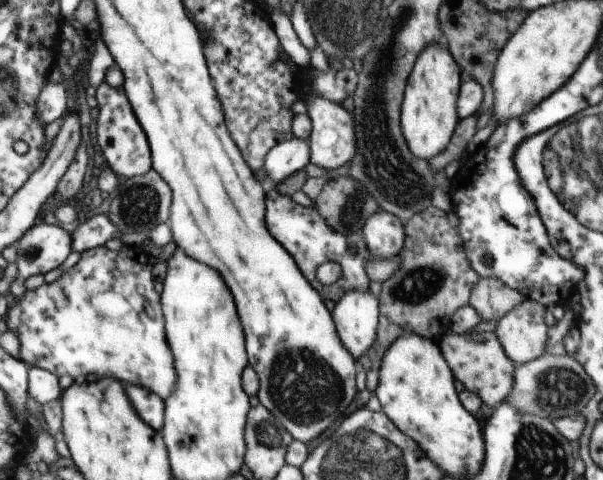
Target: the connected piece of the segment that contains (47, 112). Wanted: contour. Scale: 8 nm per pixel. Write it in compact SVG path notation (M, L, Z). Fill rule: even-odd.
M46 82L38 102L38 115L45 125L55 122L70 112L67 86L59 82Z

